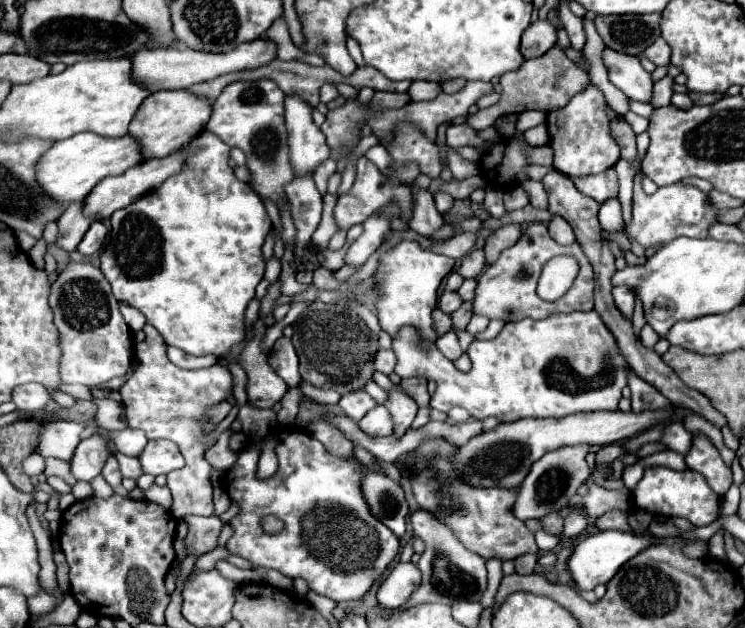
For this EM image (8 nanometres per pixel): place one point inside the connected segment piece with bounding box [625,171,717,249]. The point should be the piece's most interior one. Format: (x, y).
(676, 211)

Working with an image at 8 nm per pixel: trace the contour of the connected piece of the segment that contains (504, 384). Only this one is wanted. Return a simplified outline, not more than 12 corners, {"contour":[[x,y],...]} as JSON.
{"contour":[[595,309],[507,323],[469,373],[413,327],[397,375],[473,419],[613,411],[631,367]]}

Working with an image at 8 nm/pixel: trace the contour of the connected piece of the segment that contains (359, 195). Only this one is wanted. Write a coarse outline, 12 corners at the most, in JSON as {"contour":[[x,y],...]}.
{"contour":[[367,157],[335,205],[339,229],[395,203],[413,215],[411,187],[391,183]]}

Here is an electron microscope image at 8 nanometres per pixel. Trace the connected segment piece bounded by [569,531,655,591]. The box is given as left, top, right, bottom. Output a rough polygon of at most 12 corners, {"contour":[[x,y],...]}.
{"contour":[[599,531],[575,547],[569,571],[589,591],[627,559],[651,535]]}

